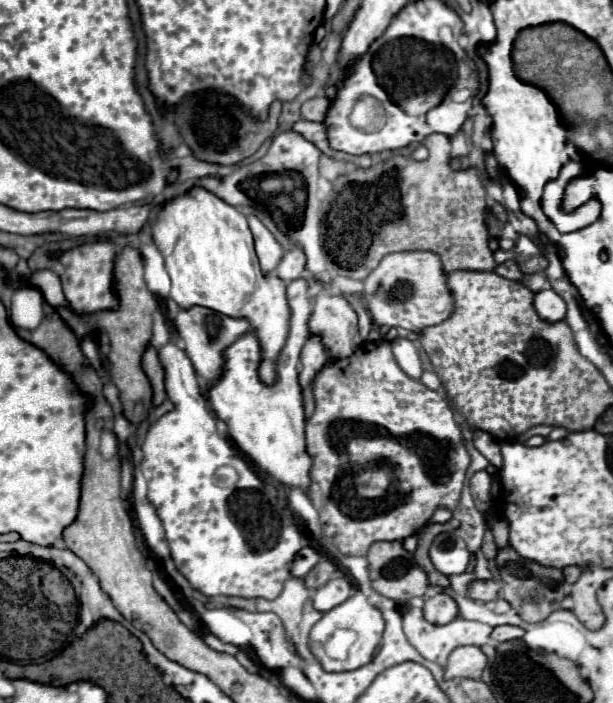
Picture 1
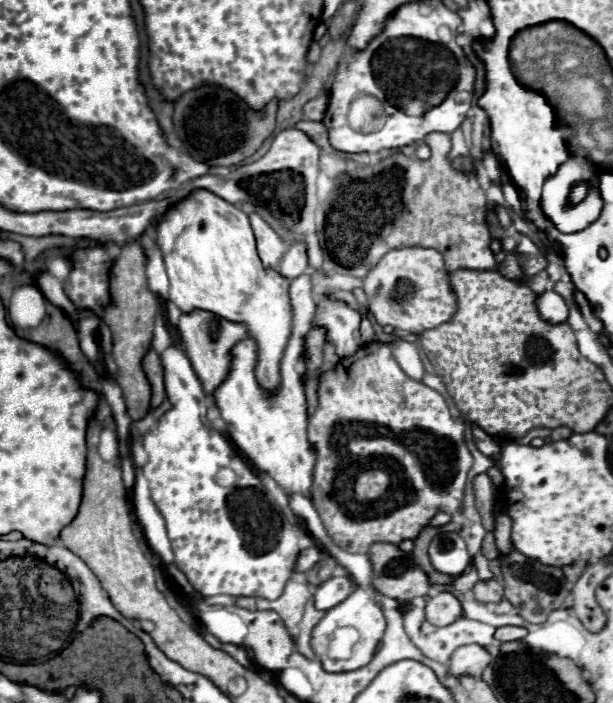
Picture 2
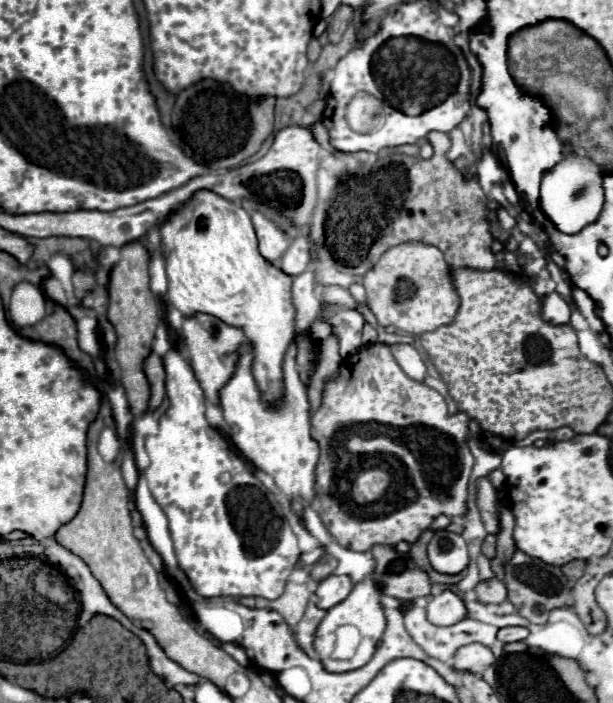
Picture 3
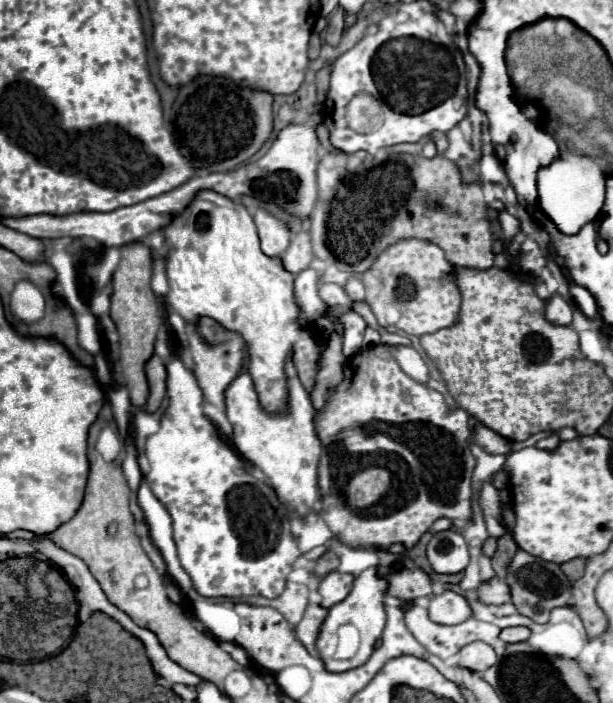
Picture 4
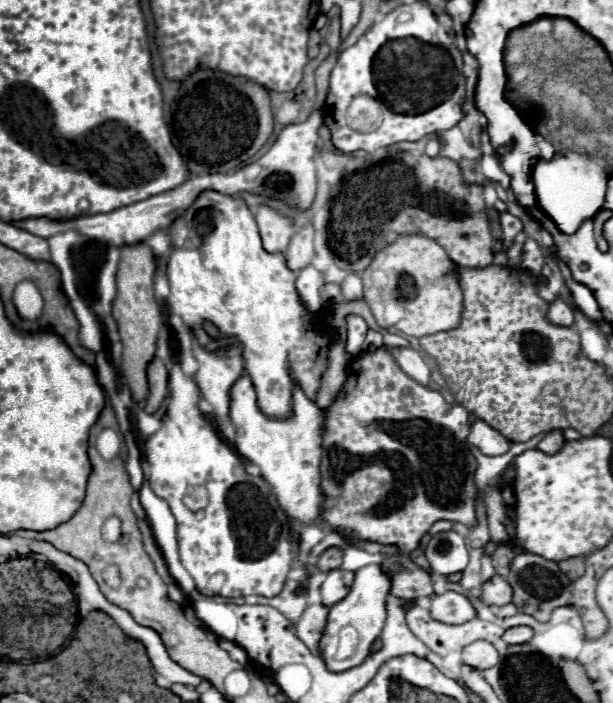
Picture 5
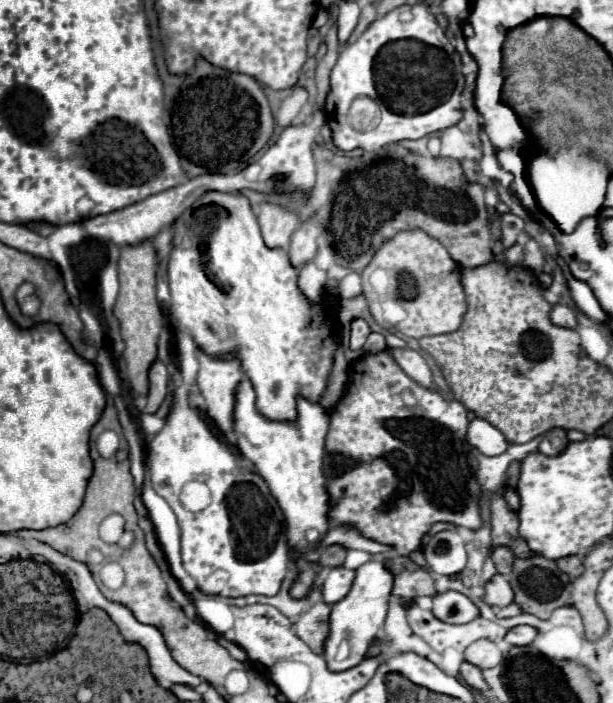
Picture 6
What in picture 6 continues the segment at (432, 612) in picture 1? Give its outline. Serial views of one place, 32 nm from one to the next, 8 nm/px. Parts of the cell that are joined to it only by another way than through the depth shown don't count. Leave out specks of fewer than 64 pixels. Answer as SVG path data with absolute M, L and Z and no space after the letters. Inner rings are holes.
M448 590L444 594L434 596L434 616L448 624L466 624L480 616L478 606L464 594Z

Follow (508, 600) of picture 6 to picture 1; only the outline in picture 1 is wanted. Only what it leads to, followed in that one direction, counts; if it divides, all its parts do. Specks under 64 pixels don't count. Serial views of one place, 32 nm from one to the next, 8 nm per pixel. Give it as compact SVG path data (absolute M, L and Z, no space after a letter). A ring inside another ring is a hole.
M476 580L470 584L470 596L474 600L480 600L480 602L490 602L490 600L496 600L498 598L498 592L500 592L500 584L496 580Z

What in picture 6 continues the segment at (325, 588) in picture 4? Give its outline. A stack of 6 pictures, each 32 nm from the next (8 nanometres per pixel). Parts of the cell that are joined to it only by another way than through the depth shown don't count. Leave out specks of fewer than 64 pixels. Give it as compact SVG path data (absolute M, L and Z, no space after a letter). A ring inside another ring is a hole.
M344 566L332 568L328 578L322 584L324 602L338 602L338 600L342 600L348 594L352 582L354 582L354 570L348 570Z

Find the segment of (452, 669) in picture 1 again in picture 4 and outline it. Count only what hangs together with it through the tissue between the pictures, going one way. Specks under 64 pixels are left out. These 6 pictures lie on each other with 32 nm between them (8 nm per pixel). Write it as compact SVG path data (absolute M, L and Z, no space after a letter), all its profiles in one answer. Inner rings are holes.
M472 642L472 644L464 646L460 652L460 666L470 668L474 672L484 672L490 666L494 666L496 662L498 662L498 656L496 656L494 648L486 642Z

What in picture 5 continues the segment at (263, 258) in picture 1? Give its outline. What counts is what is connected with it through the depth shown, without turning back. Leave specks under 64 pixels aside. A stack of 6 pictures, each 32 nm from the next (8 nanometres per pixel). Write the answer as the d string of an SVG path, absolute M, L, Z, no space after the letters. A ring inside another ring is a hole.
M260 206L256 212L256 222L260 228L264 248L268 252L284 252L288 248L290 238L296 232L292 218L278 214L274 208Z

